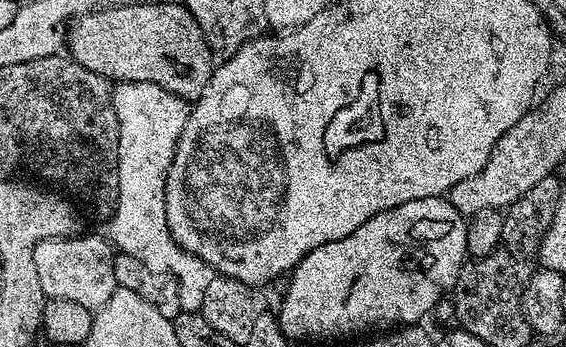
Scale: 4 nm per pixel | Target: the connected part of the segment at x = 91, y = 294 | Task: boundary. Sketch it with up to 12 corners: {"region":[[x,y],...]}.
{"region":[[103,234],[43,239],[34,269],[49,300],[95,312],[117,289]]}

